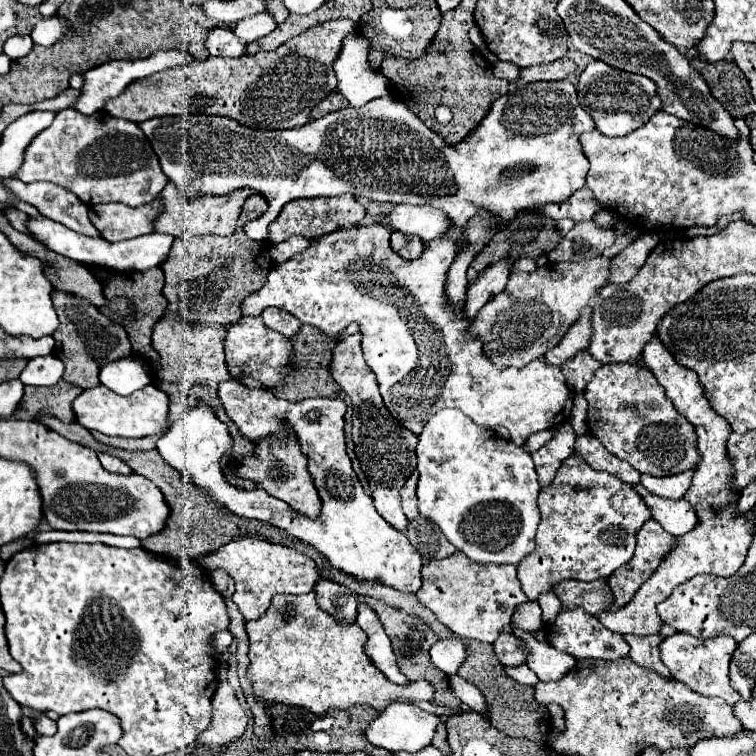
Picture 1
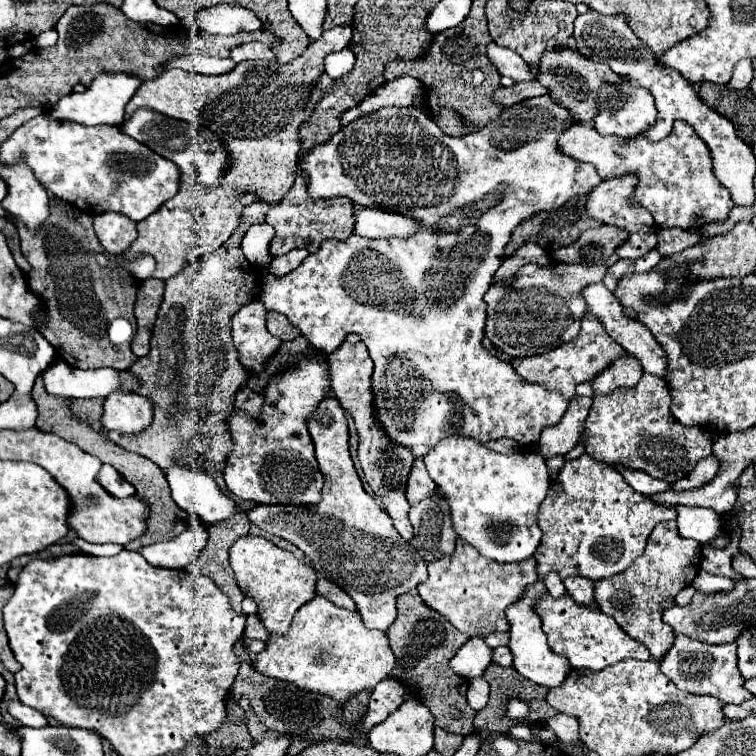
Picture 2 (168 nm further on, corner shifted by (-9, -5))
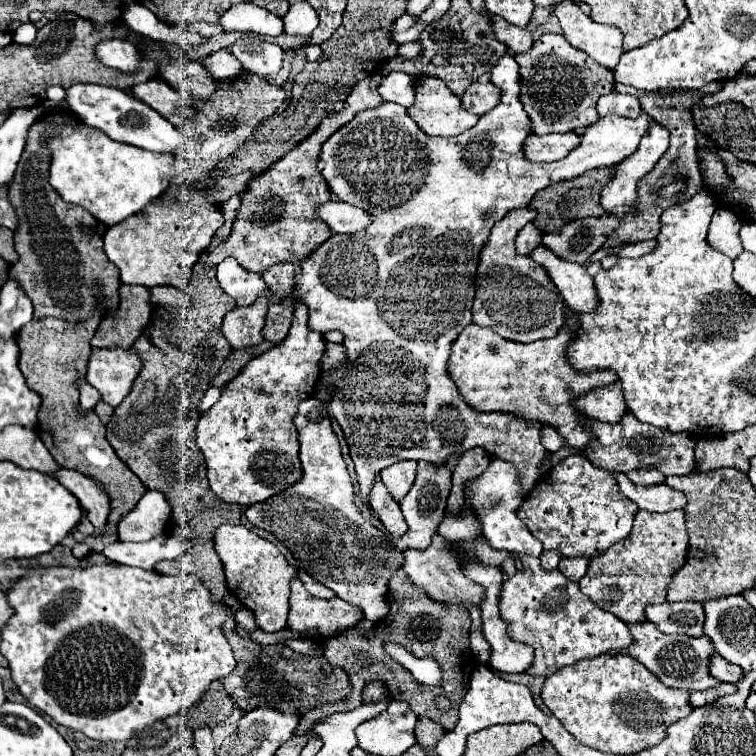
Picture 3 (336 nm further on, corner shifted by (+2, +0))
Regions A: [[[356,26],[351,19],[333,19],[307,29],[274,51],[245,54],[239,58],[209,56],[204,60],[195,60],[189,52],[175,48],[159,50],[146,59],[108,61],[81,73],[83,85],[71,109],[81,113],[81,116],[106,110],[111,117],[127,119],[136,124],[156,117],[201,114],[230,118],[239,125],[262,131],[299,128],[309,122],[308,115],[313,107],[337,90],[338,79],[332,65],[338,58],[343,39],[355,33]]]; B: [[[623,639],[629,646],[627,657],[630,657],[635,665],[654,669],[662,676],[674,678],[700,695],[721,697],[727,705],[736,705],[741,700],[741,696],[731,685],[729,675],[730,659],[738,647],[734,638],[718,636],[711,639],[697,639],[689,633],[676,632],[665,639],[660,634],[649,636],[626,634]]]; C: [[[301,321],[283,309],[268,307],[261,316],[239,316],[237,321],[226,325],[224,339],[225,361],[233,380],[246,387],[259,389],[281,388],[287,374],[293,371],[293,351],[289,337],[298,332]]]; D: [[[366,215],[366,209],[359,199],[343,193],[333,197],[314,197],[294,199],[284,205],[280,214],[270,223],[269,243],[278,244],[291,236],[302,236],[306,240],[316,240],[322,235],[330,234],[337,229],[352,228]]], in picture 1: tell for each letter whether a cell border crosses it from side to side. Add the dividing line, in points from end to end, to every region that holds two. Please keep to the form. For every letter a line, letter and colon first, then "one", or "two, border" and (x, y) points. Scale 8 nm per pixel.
A: two, border (195, 60), (190, 64), (166, 68), (135, 80), (110, 99), (104, 105), (105, 109)
B: two, border (663, 639), (658, 646), (659, 658), (671, 677)
C: two, border (261, 316), (265, 324), (288, 338)
D: one

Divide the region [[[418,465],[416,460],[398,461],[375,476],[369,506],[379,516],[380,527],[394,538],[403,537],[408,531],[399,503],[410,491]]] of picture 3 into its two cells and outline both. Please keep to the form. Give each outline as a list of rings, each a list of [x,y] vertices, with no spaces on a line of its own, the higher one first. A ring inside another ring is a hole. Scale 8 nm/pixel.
[[[404,460],[386,467],[380,472],[382,484],[396,503],[400,503],[406,497],[416,477],[419,462],[416,460]]]
[[[375,476],[374,486],[370,492],[369,506],[379,516],[381,521],[379,525],[389,536],[399,538],[407,533],[408,524],[404,520],[400,505],[392,499],[379,476]]]

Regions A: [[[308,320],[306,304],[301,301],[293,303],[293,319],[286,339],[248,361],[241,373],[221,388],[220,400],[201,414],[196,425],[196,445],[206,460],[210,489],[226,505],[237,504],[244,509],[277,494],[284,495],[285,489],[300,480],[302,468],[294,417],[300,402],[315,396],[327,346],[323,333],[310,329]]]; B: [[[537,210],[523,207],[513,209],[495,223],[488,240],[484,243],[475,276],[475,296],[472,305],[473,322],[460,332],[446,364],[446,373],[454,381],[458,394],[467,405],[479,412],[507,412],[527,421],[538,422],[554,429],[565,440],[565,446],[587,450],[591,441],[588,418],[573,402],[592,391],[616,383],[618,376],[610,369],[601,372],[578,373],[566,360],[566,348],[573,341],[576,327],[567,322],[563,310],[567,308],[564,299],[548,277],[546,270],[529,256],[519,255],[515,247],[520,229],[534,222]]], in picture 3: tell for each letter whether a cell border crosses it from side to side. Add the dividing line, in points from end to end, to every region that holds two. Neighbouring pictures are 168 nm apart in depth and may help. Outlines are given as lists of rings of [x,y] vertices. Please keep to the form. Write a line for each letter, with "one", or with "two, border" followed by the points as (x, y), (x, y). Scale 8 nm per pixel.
A: one
B: two, border (472, 322), (489, 327), (500, 337), (517, 342), (531, 342), (554, 336), (567, 322)

